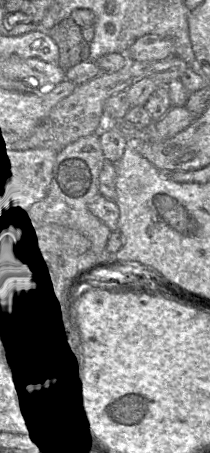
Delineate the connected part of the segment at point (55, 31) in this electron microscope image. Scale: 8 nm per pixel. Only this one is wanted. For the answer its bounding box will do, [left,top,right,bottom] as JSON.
[47,17,90,70]

